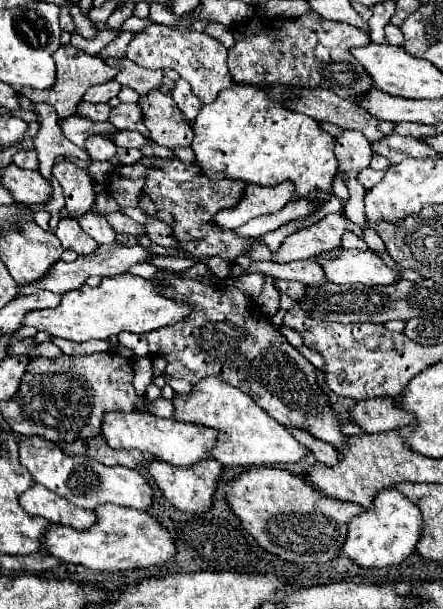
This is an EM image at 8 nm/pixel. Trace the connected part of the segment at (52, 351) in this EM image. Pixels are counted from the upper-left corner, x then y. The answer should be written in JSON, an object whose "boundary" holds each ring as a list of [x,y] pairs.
{"boundary":[[[47,341],[47,343],[41,343],[41,345],[37,347],[37,357],[55,359],[55,357],[61,357],[61,355],[63,355],[63,351],[61,351],[57,345],[53,345],[51,341]]]}

